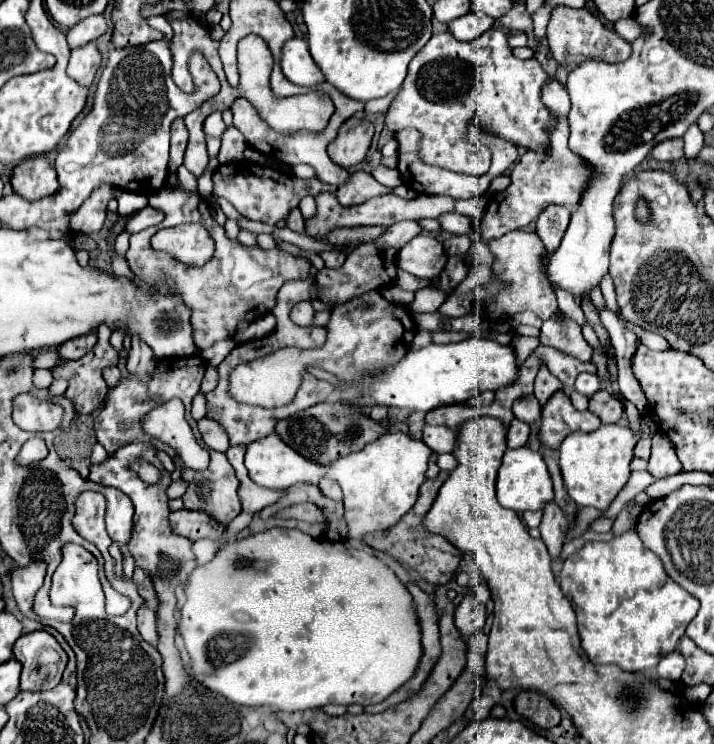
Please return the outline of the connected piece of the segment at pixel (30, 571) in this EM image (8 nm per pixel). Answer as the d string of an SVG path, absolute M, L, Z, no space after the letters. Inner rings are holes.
M39 560L35 564L29 564L27 568L17 568L11 574L13 596L17 600L17 606L31 620L35 620L35 614L33 614L33 592L37 592L43 586L46 569L45 562Z

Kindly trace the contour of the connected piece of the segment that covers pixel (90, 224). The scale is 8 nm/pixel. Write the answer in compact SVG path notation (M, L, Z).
M99 184L85 204L69 216L69 232L73 234L93 234L99 232L107 218L107 202L115 198L115 188L111 184Z

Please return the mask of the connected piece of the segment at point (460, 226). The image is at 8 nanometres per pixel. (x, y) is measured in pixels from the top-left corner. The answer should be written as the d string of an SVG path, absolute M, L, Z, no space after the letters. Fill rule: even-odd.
M445 212L437 220L441 224L441 230L451 232L451 234L465 234L465 232L469 232L475 226L473 218L457 214L457 212Z

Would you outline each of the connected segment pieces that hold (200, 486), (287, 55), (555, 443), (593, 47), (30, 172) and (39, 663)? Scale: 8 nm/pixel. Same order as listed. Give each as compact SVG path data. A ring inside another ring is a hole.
M209 450L210 462L208 468L203 472L195 472L191 468L183 468L183 480L191 484L193 488L193 508L203 510L221 524L229 524L239 512L241 512L241 502L239 502L239 486L241 482L235 476L233 466L229 464L227 456L215 450Z
M297 36L283 44L281 70L287 80L299 86L315 86L323 82L323 74L317 70L317 64L311 60L307 42Z
M565 390L555 392L555 396L547 400L541 418L539 438L549 448L559 448L561 440L571 432L593 432L601 426L599 416L593 416L593 412L577 412Z
M557 6L551 12L551 20L547 24L547 42L553 58L559 64L581 64L585 60L603 60L603 62L619 62L631 54L631 44L623 40L617 32L607 30L599 18L595 18L585 8L569 8Z
M33 156L13 168L11 186L15 194L27 200L45 198L57 192L57 172L45 156Z
M45 630L23 634L13 646L15 660L21 662L21 690L51 690L61 682L67 654Z

